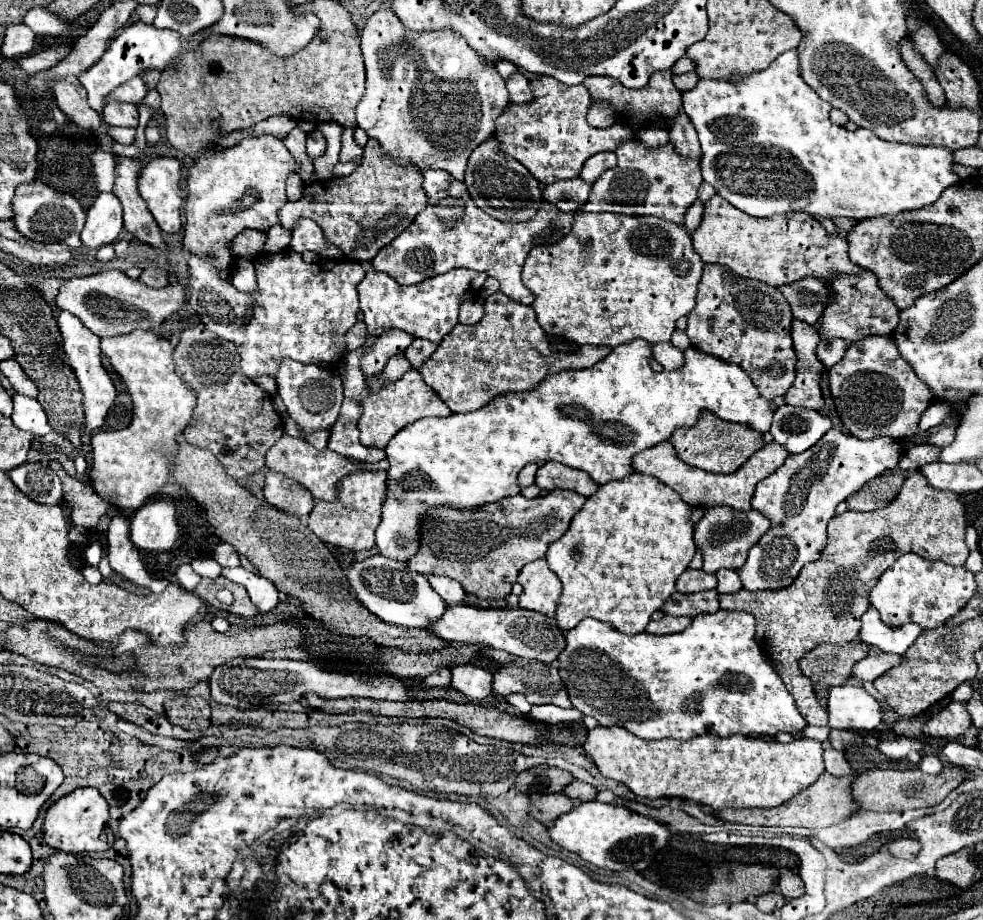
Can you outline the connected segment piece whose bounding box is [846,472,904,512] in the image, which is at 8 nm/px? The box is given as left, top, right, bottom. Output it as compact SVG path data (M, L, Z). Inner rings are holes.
M890 472L872 478L856 494L852 494L846 500L848 510L870 512L870 510L876 510L876 508L890 504L898 496L902 482L904 482L902 474L890 474Z

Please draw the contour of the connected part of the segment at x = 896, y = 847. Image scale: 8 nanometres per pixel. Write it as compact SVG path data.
M914 838L894 840L894 842L888 844L888 848L890 848L890 852L892 852L894 856L898 856L898 858L908 858L908 860L914 858L914 856L918 854L918 850L920 850L918 840L914 840Z

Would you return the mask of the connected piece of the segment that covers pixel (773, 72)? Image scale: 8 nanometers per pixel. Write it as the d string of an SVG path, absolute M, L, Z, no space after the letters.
M798 50L780 54L772 66L748 78L736 78L734 82L700 80L694 90L682 94L682 100L684 112L694 122L700 138L700 172L704 182L750 216L806 212L816 218L848 216L864 220L918 210L936 202L944 188L958 184L958 176L952 172L952 150L948 148L888 142L864 128L848 132L842 126L834 126L828 118L832 106L824 102L814 88L806 86L802 78Z

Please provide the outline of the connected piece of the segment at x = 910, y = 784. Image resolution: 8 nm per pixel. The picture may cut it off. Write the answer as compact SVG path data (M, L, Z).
M944 766L940 774L930 776L922 770L866 770L852 784L852 794L860 802L864 810L910 810L910 808L928 808L942 802L954 788L958 788L966 780L966 768L962 766Z

